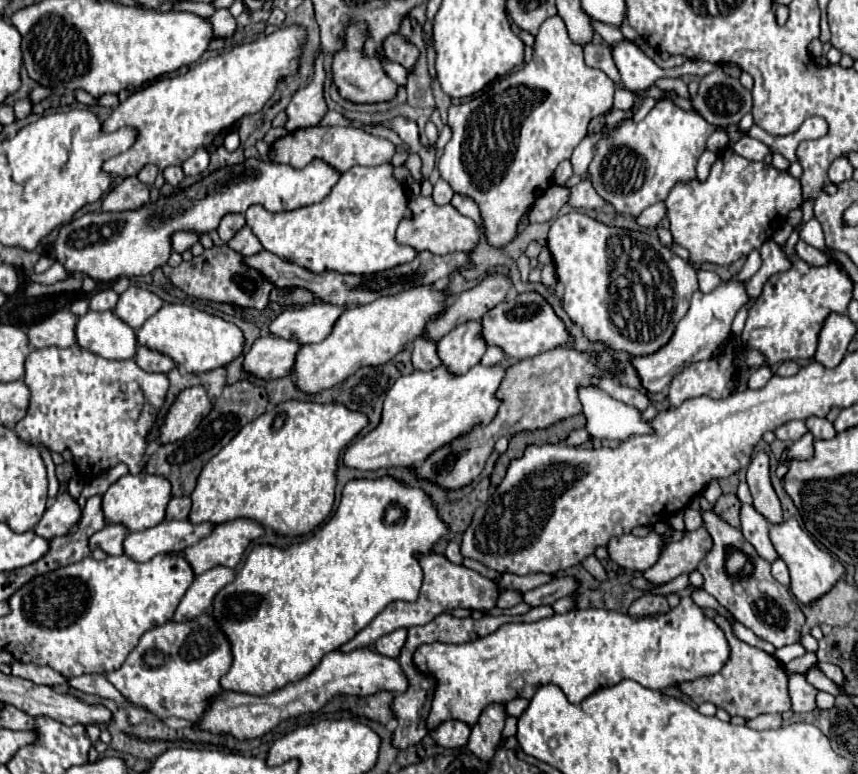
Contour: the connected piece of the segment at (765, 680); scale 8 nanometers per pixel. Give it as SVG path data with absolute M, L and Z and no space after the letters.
M702 609L702 613L708 619L712 619L724 631L728 645L730 645L730 657L728 657L726 665L722 667L722 671L718 671L714 675L698 677L694 681L680 683L678 689L682 691L682 695L690 697L696 705L710 701L716 707L724 709L728 715L738 715L744 719L752 719L752 717L758 717L762 713L784 713L784 711L788 711L792 703L790 703L790 695L788 695L788 677L786 677L782 663L774 655L742 643L732 633L730 623L718 611Z

